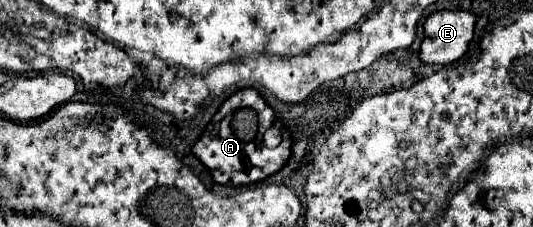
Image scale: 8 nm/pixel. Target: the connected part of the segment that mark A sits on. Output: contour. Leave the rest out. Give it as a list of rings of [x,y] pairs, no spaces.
[[[245,88],[229,96],[213,116],[211,124],[193,146],[195,156],[211,170],[217,184],[253,184],[279,172],[291,156],[291,136],[283,130],[283,140],[277,148],[263,146],[263,134],[275,124],[273,108],[263,100],[255,88]]]

